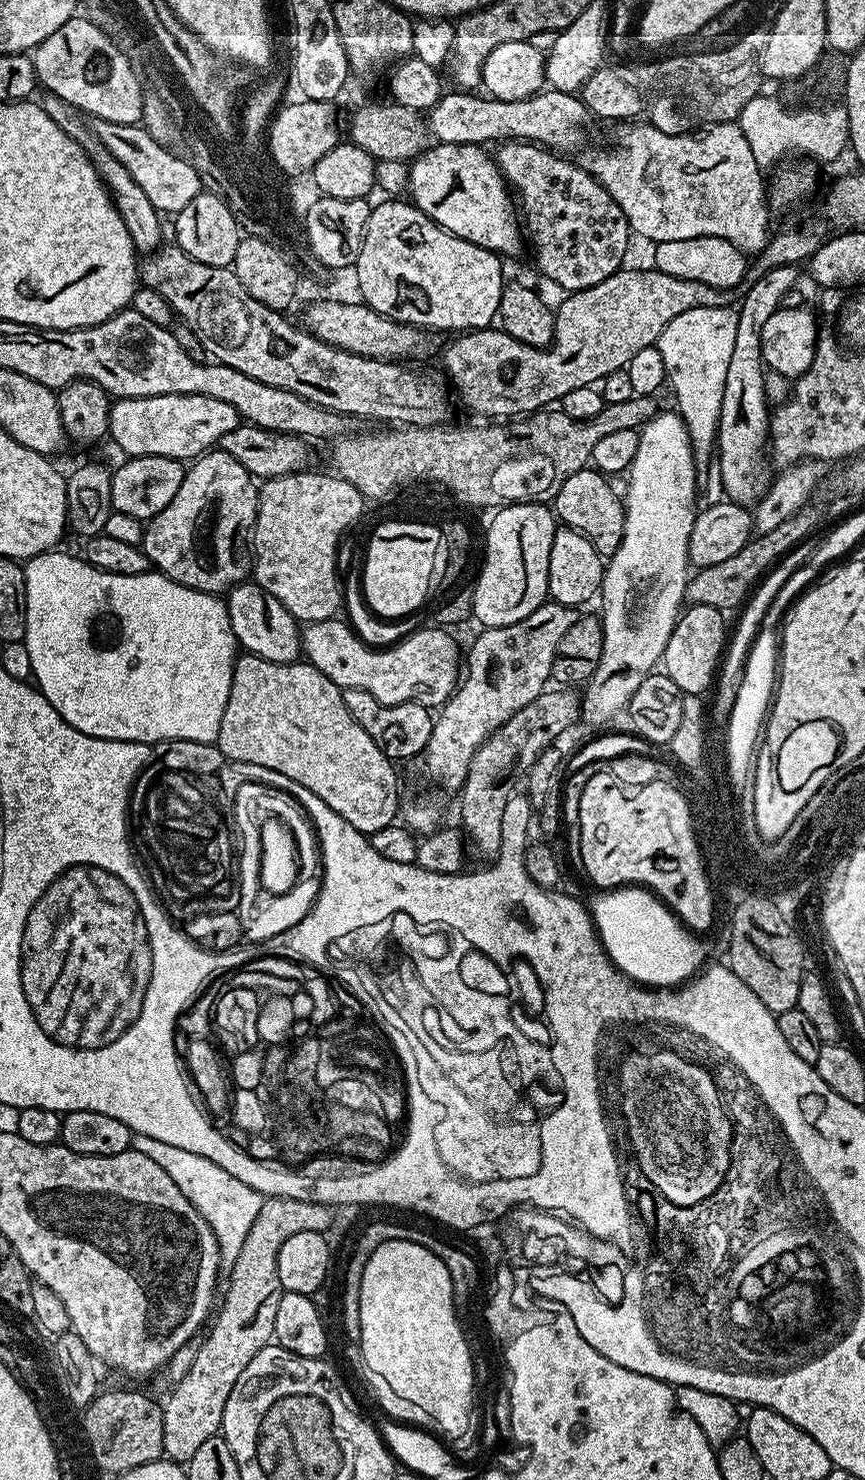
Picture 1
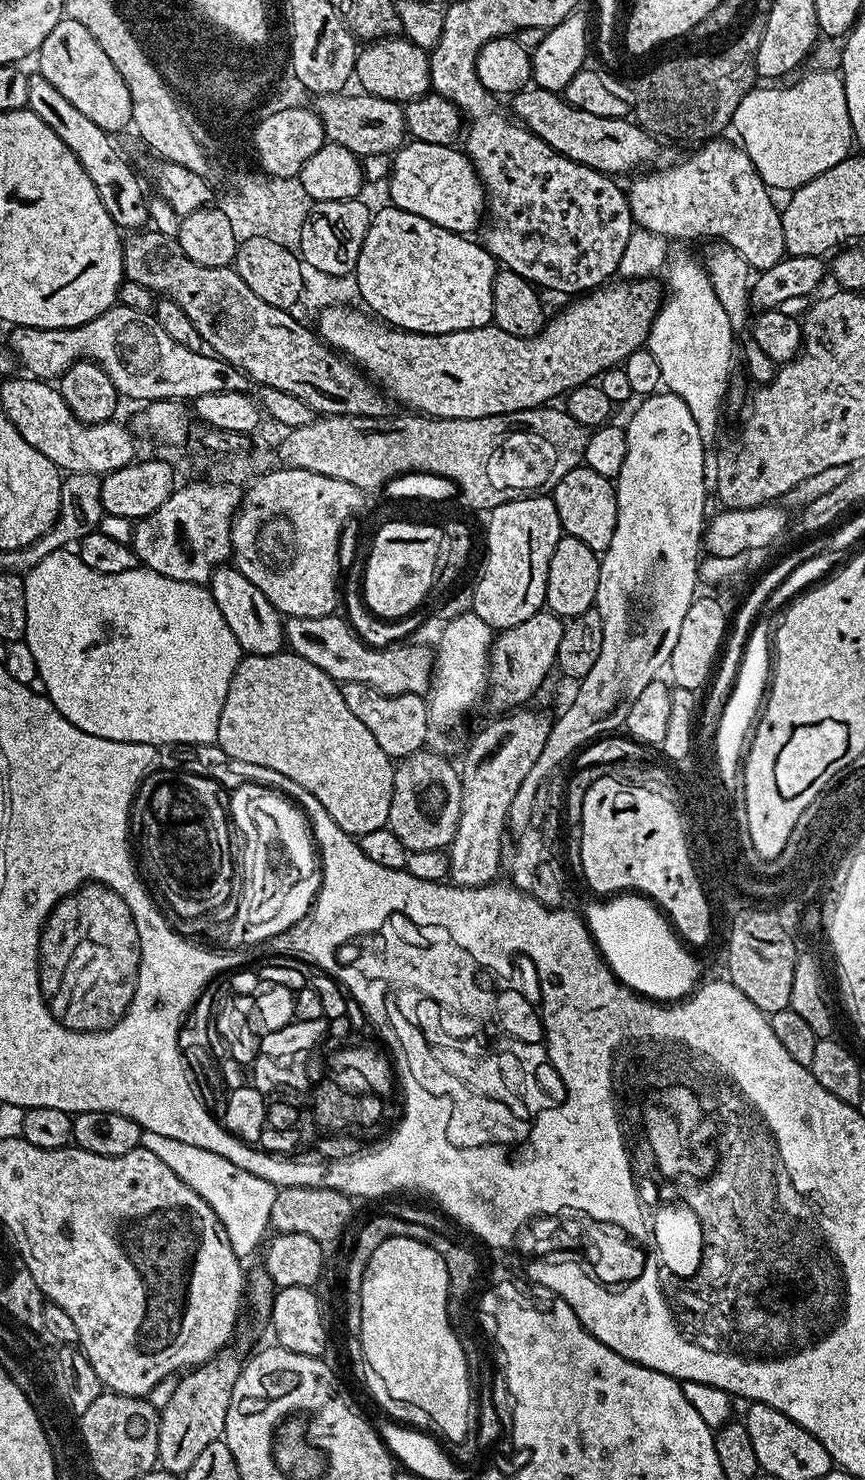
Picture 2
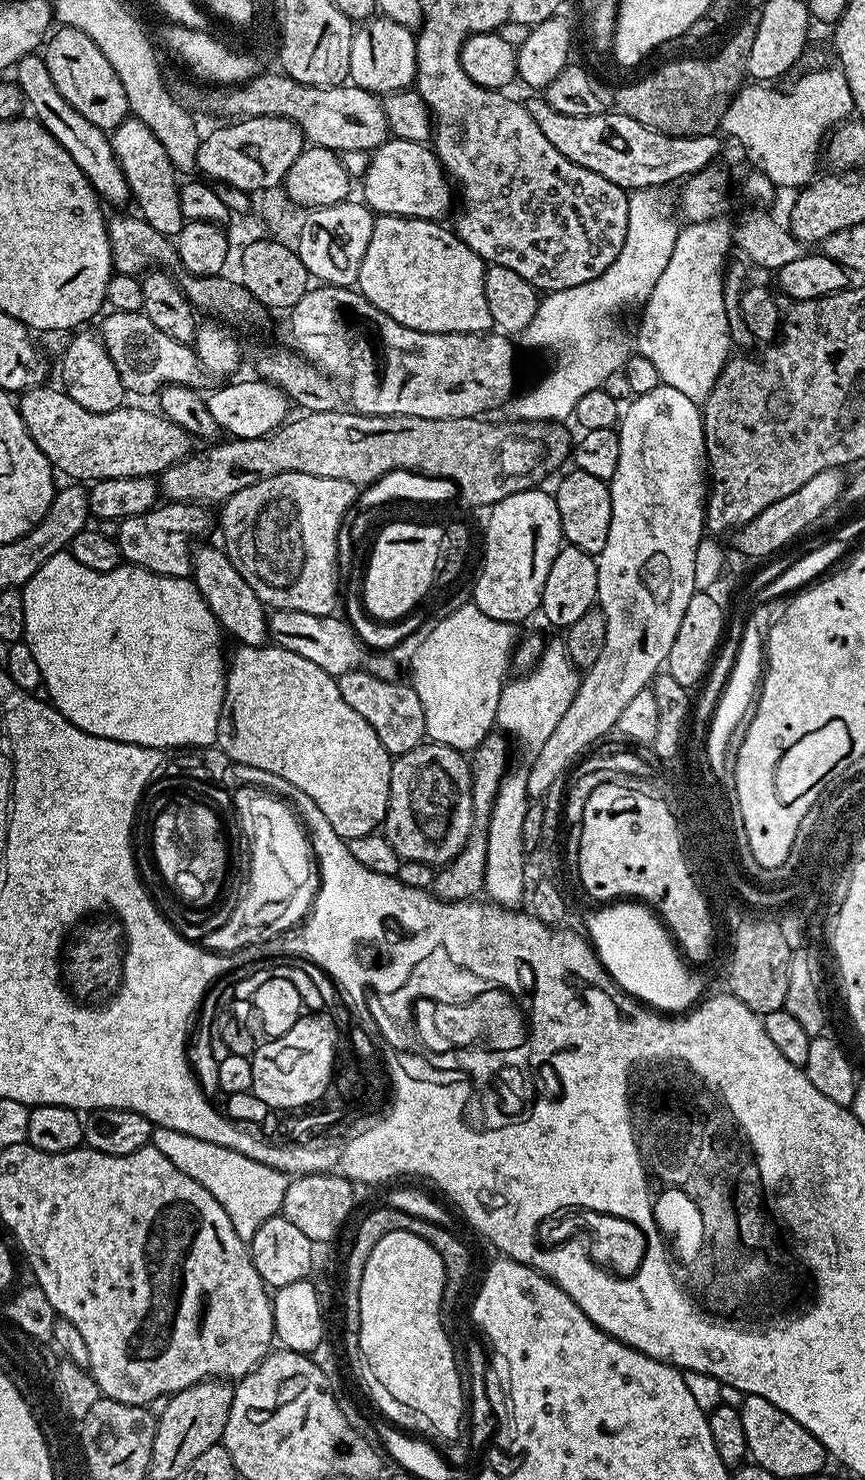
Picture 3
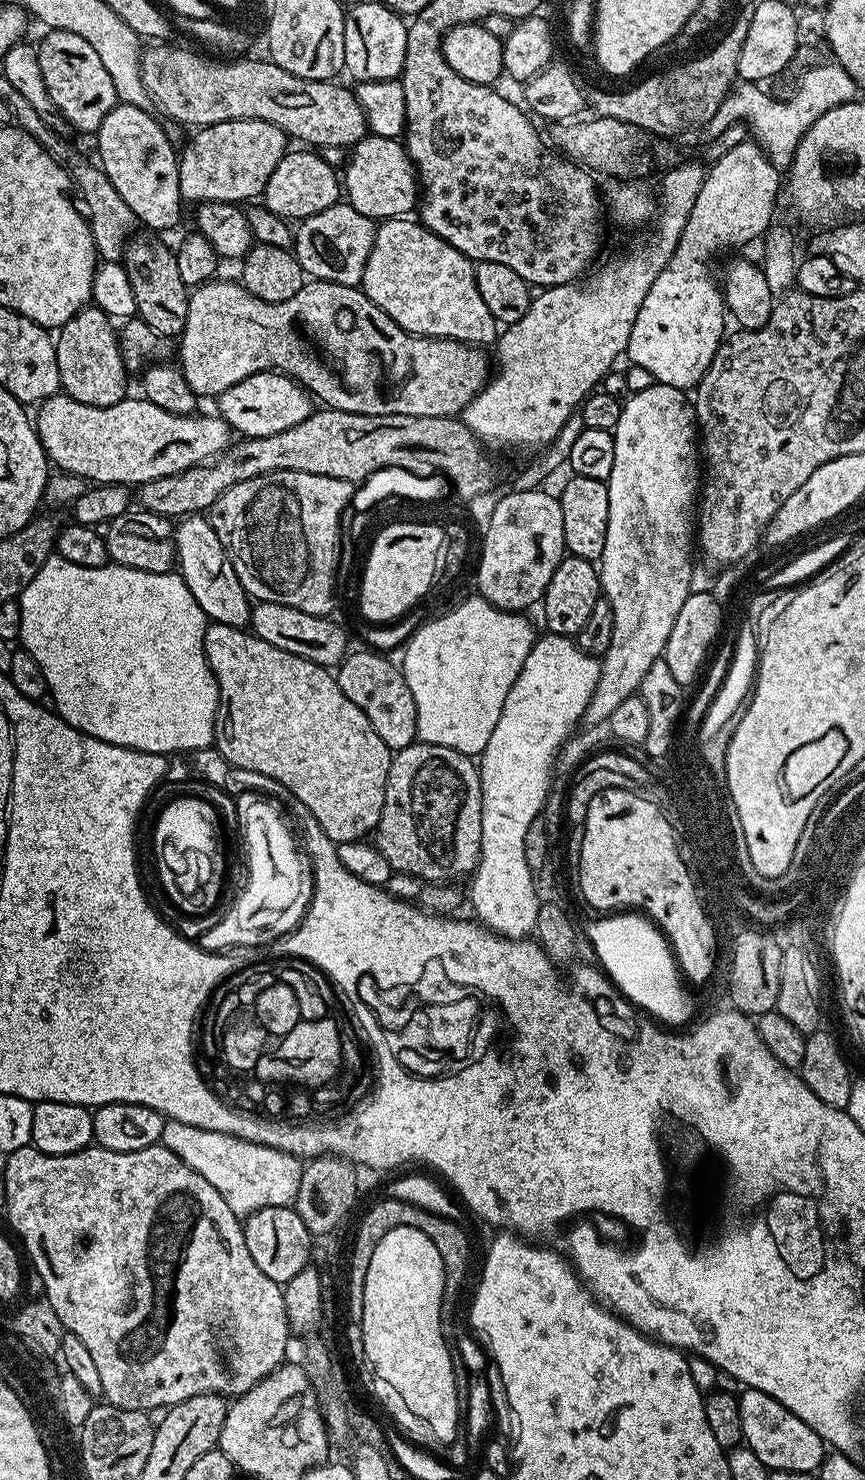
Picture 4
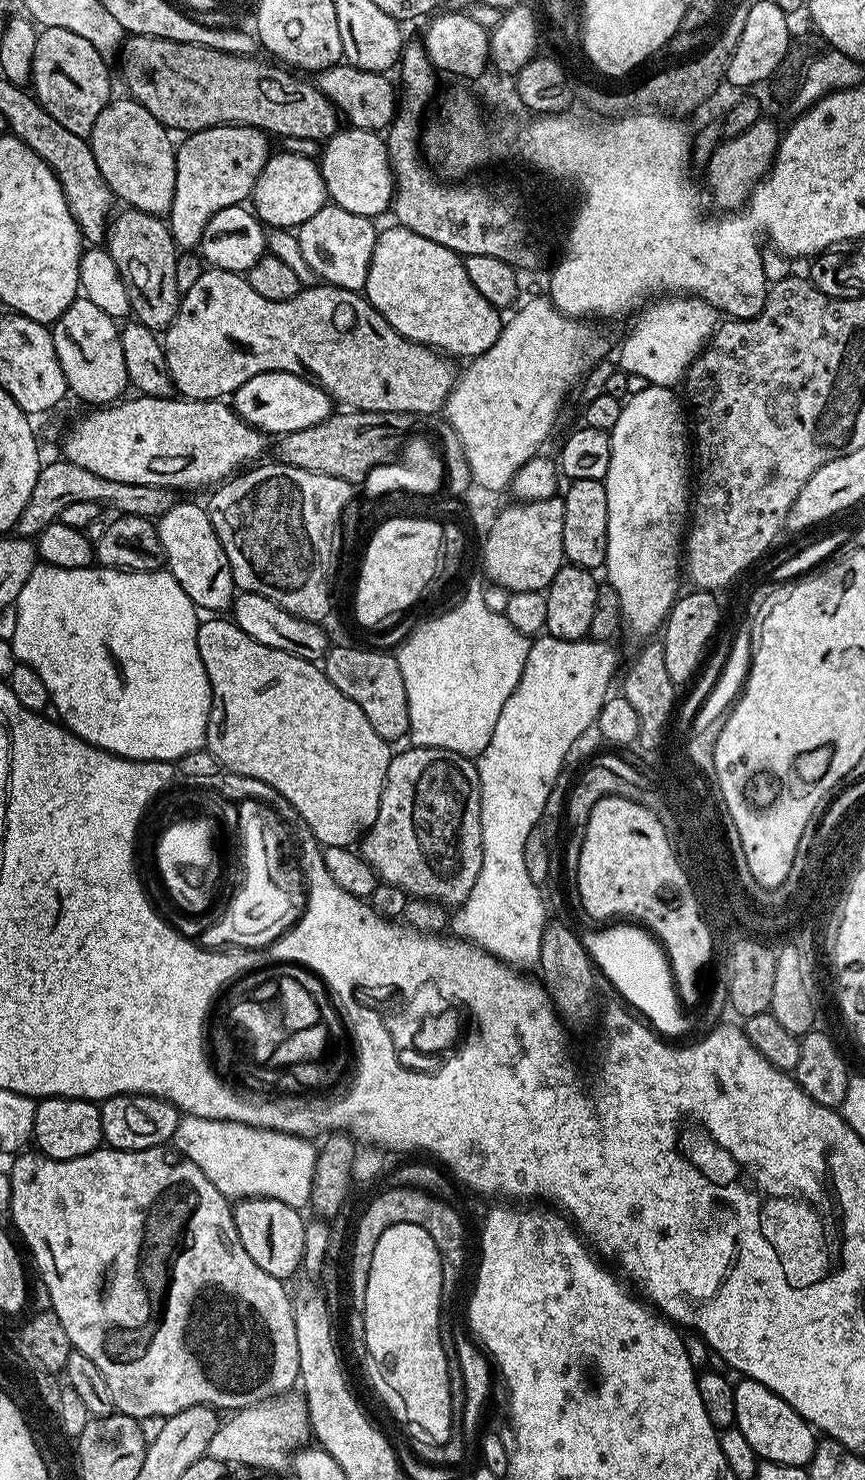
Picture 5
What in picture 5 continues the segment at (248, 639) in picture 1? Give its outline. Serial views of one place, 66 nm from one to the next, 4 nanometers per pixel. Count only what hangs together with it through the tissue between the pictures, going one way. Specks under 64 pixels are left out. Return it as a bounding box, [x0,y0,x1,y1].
[158,502,238,614]

